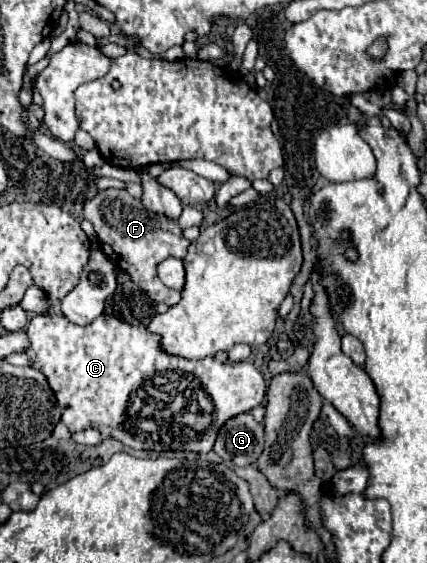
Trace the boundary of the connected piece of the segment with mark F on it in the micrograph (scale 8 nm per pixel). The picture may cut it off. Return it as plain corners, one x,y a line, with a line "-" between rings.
102,190
90,202
84,204
84,218
94,224
100,246
104,254
124,272
130,274
132,282
136,282
152,300
166,302
174,306
180,302
182,294
178,290
166,288
158,278
158,262
166,258
184,258
188,240
182,236
182,230
176,220
162,216
162,220
146,210
138,198
132,198
126,190

